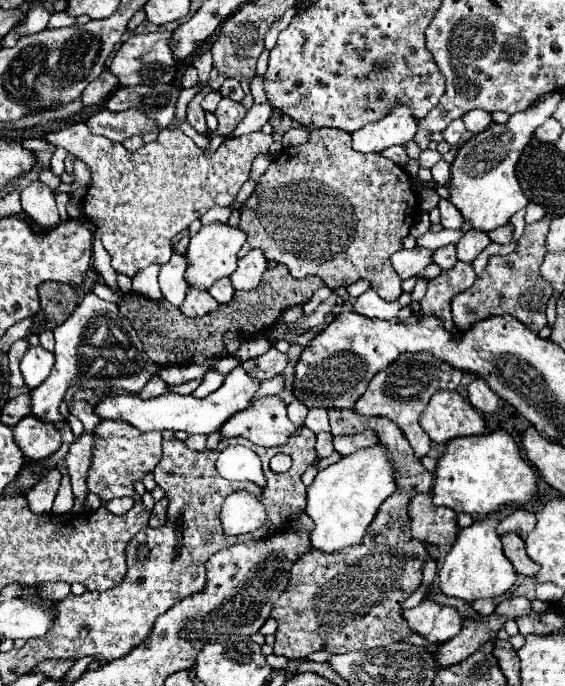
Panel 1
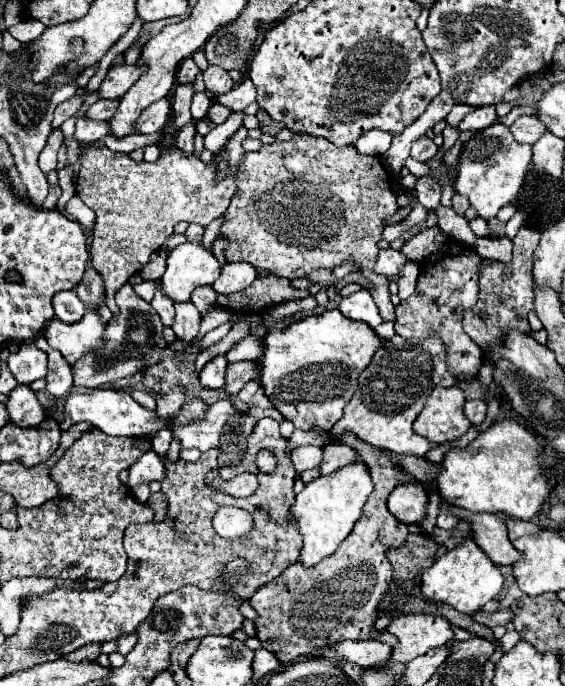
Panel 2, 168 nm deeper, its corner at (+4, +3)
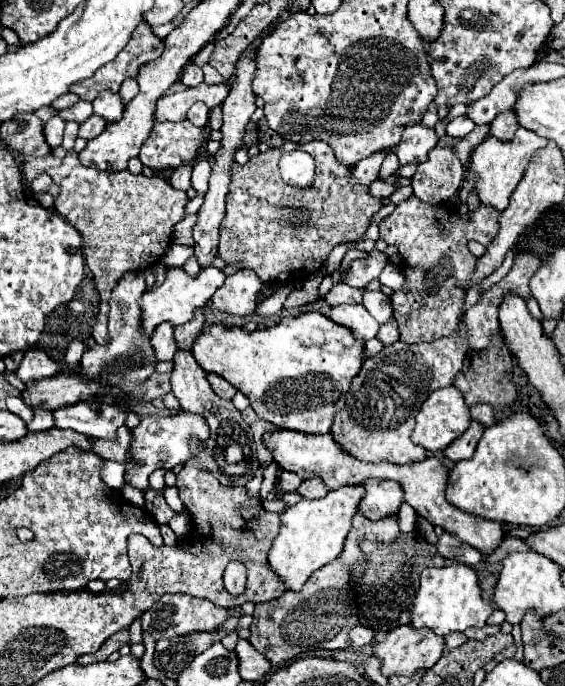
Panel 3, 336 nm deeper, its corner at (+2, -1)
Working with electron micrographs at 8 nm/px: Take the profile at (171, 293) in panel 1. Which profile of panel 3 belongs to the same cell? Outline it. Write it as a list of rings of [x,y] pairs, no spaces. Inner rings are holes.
[[[160,323],[156,331],[152,333],[152,347],[156,351],[158,361],[168,361],[176,353],[176,339],[174,339],[174,327],[172,323]]]

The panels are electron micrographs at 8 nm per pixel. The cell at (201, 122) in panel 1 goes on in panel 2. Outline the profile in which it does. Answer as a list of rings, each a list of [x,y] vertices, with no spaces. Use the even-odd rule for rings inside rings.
[[[194,121],[188,123],[176,137],[176,147],[184,153],[184,155],[190,155],[194,151],[194,135],[196,135],[196,127],[194,127]]]

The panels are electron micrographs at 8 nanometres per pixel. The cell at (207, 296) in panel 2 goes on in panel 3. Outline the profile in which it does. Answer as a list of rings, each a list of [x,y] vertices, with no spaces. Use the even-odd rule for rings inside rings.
[[[200,307],[200,311],[196,311],[192,321],[176,327],[174,337],[176,337],[178,347],[192,347],[192,343],[196,341],[196,335],[200,335],[204,325],[206,325],[206,309]]]

